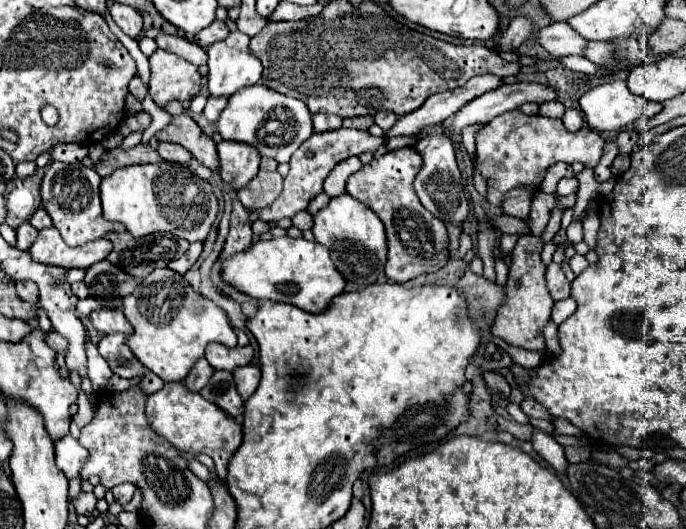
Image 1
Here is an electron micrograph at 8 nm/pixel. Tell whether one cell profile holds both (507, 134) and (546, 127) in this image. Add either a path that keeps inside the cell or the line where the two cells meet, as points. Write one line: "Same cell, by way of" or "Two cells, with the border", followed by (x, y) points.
Same cell, by way of (515, 120)

